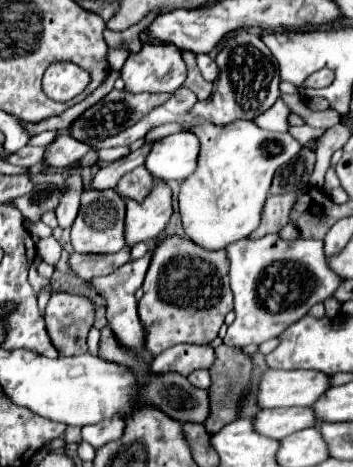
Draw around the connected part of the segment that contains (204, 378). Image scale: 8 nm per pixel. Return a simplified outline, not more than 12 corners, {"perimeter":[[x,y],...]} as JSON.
{"perimeter":[[193,370],[189,374],[191,384],[201,388],[211,386],[209,370]]}

